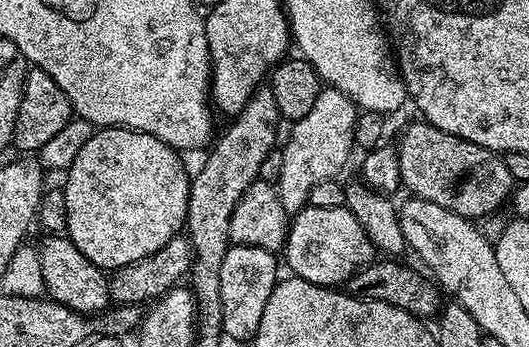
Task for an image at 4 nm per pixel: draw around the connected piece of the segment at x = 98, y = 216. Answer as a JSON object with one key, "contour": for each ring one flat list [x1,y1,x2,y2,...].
{"contour":[[102,127,91,135,88,143,84,144,80,153,76,155,69,167,65,170,66,185,66,206,68,207,68,223,66,224,65,236,70,238,72,244,84,255,93,265,103,271,113,271,124,267,128,263,136,263,136,259,144,259,164,247,168,239,179,236,186,224,186,212,188,211,188,197,191,183,191,174,186,174,186,165,181,161,179,150,172,148,168,143,156,139,152,135,142,132,140,129,119,129,117,127]]}

